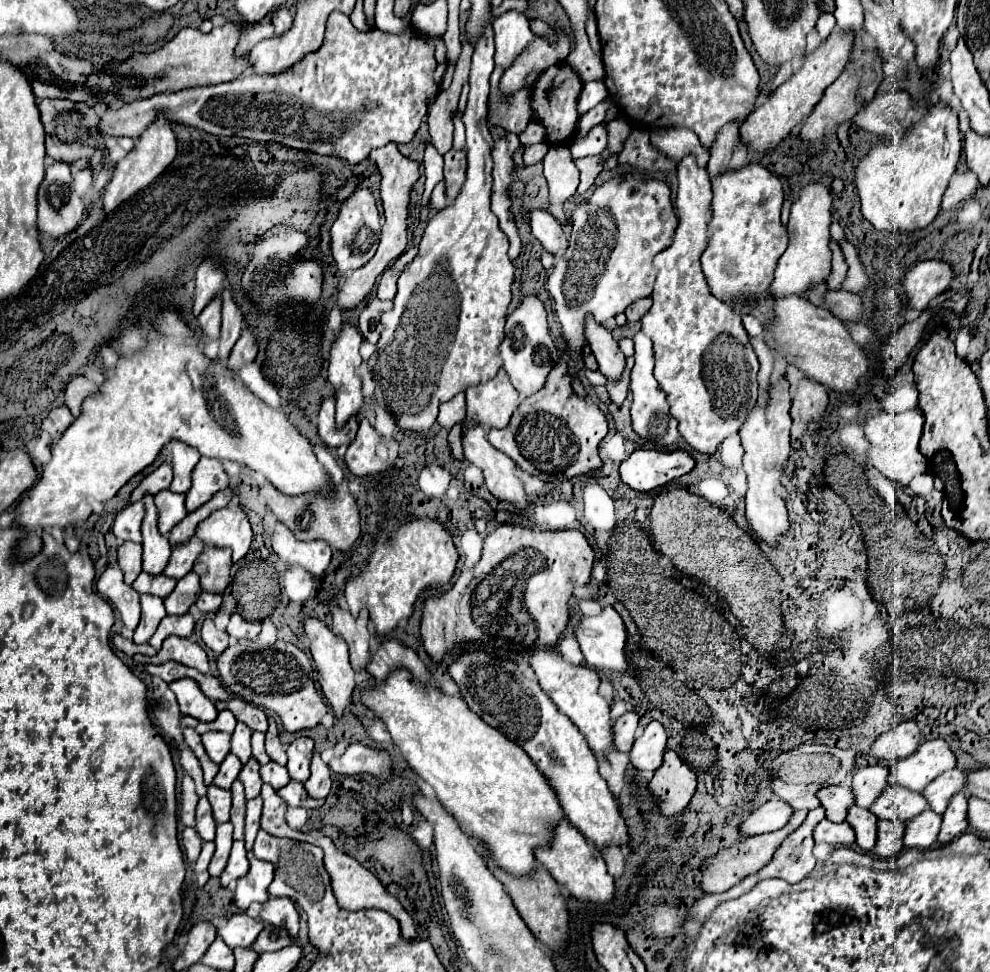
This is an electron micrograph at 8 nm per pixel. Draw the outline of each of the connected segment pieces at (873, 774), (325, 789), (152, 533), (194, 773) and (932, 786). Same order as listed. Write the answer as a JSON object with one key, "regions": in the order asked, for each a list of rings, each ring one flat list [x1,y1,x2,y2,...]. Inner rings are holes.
{"regions":[[[881,764,859,768,853,774,851,790,853,790,855,806,869,808,869,802,873,802,873,798,877,798,877,794,881,794,881,788,887,784,885,774,889,774,889,768]],[[313,754,311,778,305,782,305,790,311,798,327,798,327,794,331,790,331,770,319,758,319,754]],[[145,496,145,526,143,526,143,572,149,576,159,576,163,574,169,556,171,556,171,546,165,536,159,534,157,530,157,508,153,504,153,498]],[[187,746,181,750,181,766,183,766,183,770,193,778,197,794,199,794,199,796,205,796,205,794,207,794,207,788,205,788,205,784,203,784,203,770,201,770,201,766,199,766,197,756,195,756,195,754,191,752,191,748,187,748]],[[953,768,953,770,947,770,945,774,937,776,933,782,929,782,929,786,925,786,921,794,925,796,929,808,935,814,943,814,949,798,957,790,961,790,963,784,965,784,965,772,961,768]]]}

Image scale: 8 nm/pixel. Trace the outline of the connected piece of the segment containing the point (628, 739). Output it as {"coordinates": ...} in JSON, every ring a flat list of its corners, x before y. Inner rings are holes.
{"coordinates":[[635,712,623,714,615,726,613,726,613,744,619,752,629,752,635,742,635,730,637,730,639,716]]}

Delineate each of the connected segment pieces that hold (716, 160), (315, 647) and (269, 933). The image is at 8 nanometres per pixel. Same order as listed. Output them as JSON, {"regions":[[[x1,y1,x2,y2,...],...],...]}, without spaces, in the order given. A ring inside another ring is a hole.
{"regions":[[[743,120,739,122,729,122,725,124,719,132,717,132,717,138,715,142,711,144,709,152,711,152,711,160,707,164,707,172,713,176,717,174,717,170,725,170,725,166,745,166,747,164,747,146,741,142,741,136,739,136,739,126,743,124]],[[313,616,303,620,303,628,305,628,305,634,311,638,311,656,317,664,317,672,321,672,321,678,319,678,321,690,323,690,327,702,333,706,335,716,341,718,345,706,351,704,351,694,353,694,353,688,355,688,355,678,353,678,355,672,353,672,351,662,349,662,347,642,341,636,333,634,333,630,325,622,321,622]],[[265,924,265,928,261,930,261,934,257,936,257,940,253,942,253,950,263,954,263,952,275,952,275,950,281,950,285,946,291,944,291,938,289,938,289,932,283,928,283,926,269,926]]]}

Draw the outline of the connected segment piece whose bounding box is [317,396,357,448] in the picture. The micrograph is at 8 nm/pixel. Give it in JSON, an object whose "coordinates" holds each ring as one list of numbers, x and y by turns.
{"coordinates":[[327,398,323,404,321,404,321,410,319,410,319,420,317,420,317,426,319,426,319,436,321,440,329,446,329,448,337,448,341,444,349,444,353,438,355,438,355,432,357,432,357,416,351,416,343,428,337,428,335,426,335,398]]}

